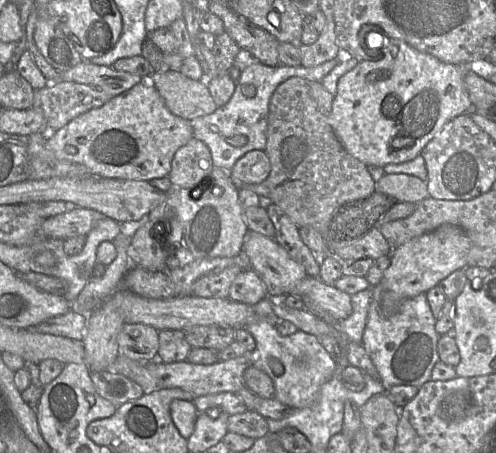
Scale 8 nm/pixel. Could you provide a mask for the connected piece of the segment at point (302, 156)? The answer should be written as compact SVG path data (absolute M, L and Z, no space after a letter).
M291 77L280 83L274 90L269 102L267 141L265 148L265 153L269 158L271 167L269 176L259 184L242 185L235 182L238 189L247 188L254 191L258 196L269 198L274 204L279 206L289 216L289 218L298 228L307 226L317 230L322 235L325 243L326 234L329 230L330 223L335 211L347 202L363 199L371 195L375 191L376 183L368 172L367 165L357 158L353 157L345 150L336 134L334 133L331 125L329 124L328 117L332 110L333 97L334 96L330 94L318 81L310 81L300 77Z

